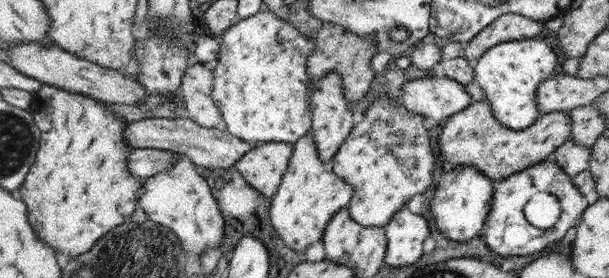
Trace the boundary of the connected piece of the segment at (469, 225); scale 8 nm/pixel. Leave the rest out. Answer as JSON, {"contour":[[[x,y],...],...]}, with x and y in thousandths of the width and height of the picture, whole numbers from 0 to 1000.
{"contour":[[[780,601],[731,608],[703,734],[718,827],[744,871],[768,871],[777,849],[787,845],[785,835],[790,827],[806,741],[810,658]]]}

